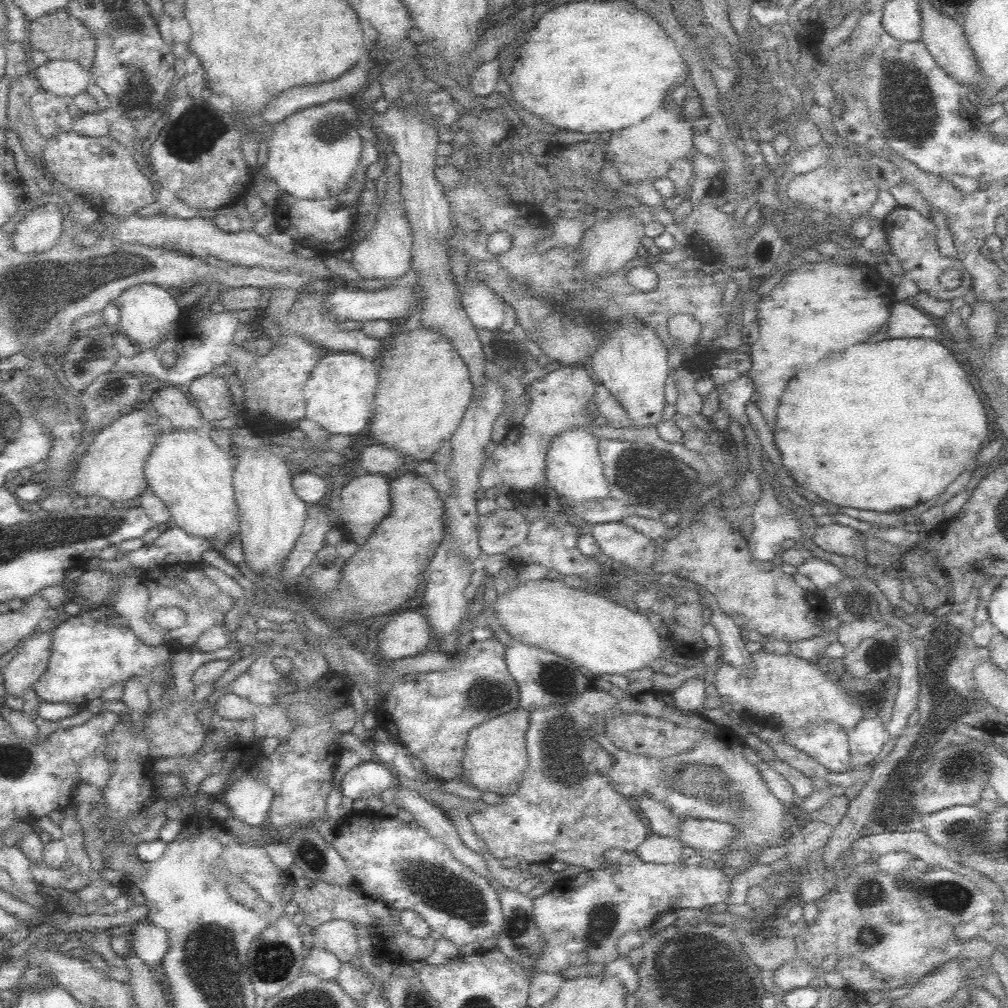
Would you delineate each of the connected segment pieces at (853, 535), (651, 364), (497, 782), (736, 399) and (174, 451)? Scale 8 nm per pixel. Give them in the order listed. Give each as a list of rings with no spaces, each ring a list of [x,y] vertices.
[[[836,522],[818,526],[814,534],[813,543],[826,552],[835,553],[845,558],[853,556],[854,553],[863,549],[862,534]]]
[[[639,320],[618,324],[618,330],[608,338],[608,342],[610,344],[604,344],[598,352],[592,354],[587,365],[592,380],[602,383],[610,391],[610,394],[624,408],[625,414],[631,420],[632,427],[646,428],[646,426],[656,426],[661,421],[664,408],[666,408],[664,385],[670,371],[667,363],[669,350],[664,346],[660,337],[652,329],[643,326]]]
[[[518,708],[500,718],[493,718],[476,726],[470,732],[470,738],[464,748],[462,781],[483,793],[495,792],[502,797],[516,792],[520,788],[520,778],[528,766],[528,749],[524,738],[528,720],[530,720],[530,711]]]
[[[740,375],[734,380],[717,385],[715,390],[718,393],[721,408],[726,410],[729,418],[734,418],[738,424],[748,424],[746,415],[746,403],[750,401],[755,390],[753,380],[747,375]]]
[[[202,422],[195,429],[162,429],[156,437],[155,445],[148,453],[144,463],[144,478],[148,483],[150,492],[154,493],[169,510],[169,519],[191,536],[200,538],[215,538],[219,545],[232,542],[238,534],[239,524],[237,504],[234,498],[232,454],[228,447],[218,446],[210,437],[212,424]]]

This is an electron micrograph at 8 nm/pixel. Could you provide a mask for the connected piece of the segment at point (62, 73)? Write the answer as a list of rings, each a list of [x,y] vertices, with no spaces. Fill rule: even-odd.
[[[48,60],[36,68],[39,87],[57,96],[74,97],[92,83],[89,72],[74,60]]]

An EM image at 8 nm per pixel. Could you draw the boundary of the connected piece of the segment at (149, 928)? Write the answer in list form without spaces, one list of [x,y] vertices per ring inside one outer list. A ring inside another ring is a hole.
[[[141,922],[131,932],[131,950],[146,966],[160,966],[170,946],[167,932],[162,927]]]

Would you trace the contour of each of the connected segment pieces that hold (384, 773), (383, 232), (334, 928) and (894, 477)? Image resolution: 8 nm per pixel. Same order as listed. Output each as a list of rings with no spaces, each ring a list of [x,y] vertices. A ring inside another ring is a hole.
[[[370,760],[350,769],[341,782],[341,788],[343,795],[352,800],[356,798],[368,800],[392,787],[397,781],[386,764]]]
[[[380,194],[378,203],[381,199],[384,201],[384,210],[377,214],[376,224],[372,230],[356,246],[350,247],[353,257],[349,262],[365,280],[385,280],[392,283],[411,275],[413,232],[403,209],[396,204],[386,206],[386,198]]]
[[[330,920],[313,929],[313,946],[335,954],[343,964],[357,962],[360,954],[354,925],[347,920]]]
[[[890,338],[878,344],[866,344],[866,342],[856,344],[848,347],[846,352],[842,352],[840,360],[824,358],[814,368],[796,372],[796,376],[792,376],[792,380],[784,388],[772,430],[783,468],[793,477],[796,485],[802,486],[808,492],[814,492],[835,507],[849,506],[860,510],[890,513],[896,508],[916,507],[928,502],[940,495],[959,474],[969,470],[968,466],[977,450],[984,440],[987,440],[987,424],[984,405],[950,349],[932,338]]]

